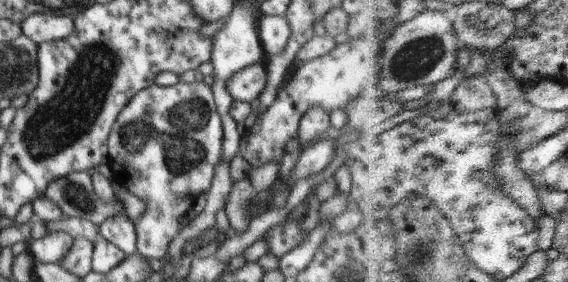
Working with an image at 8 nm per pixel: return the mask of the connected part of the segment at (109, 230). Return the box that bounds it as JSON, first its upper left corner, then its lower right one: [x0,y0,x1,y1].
[99,214,137,256]

